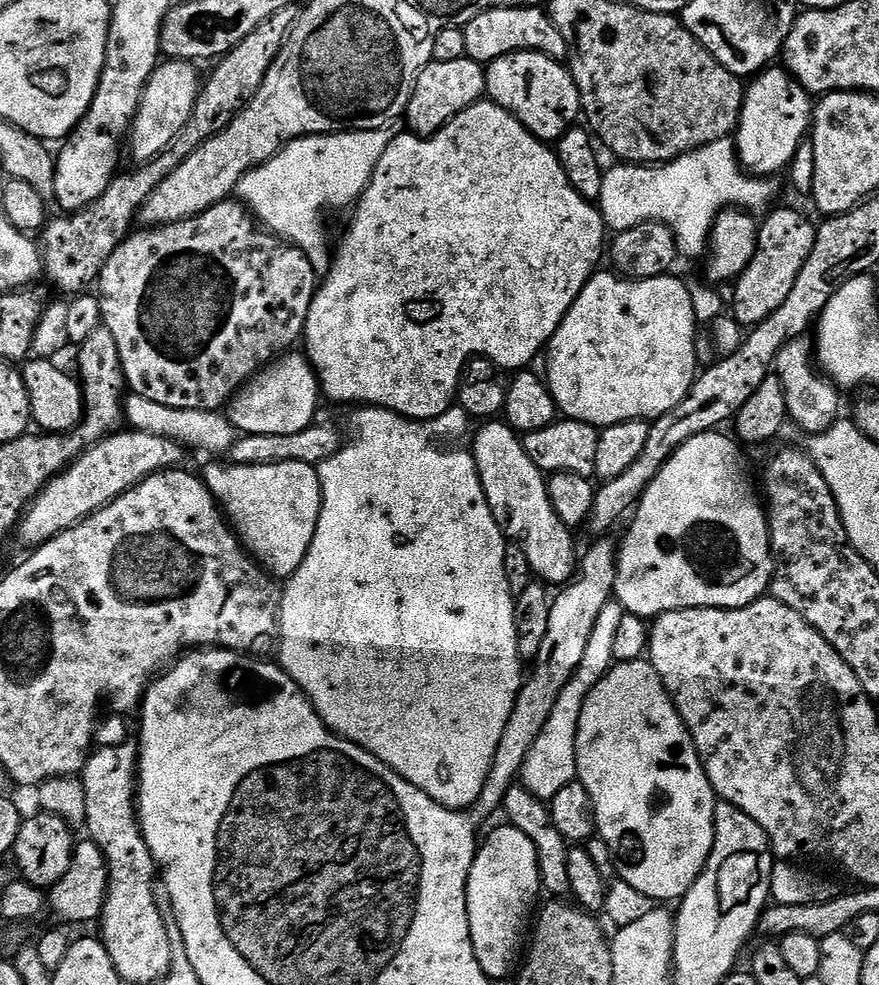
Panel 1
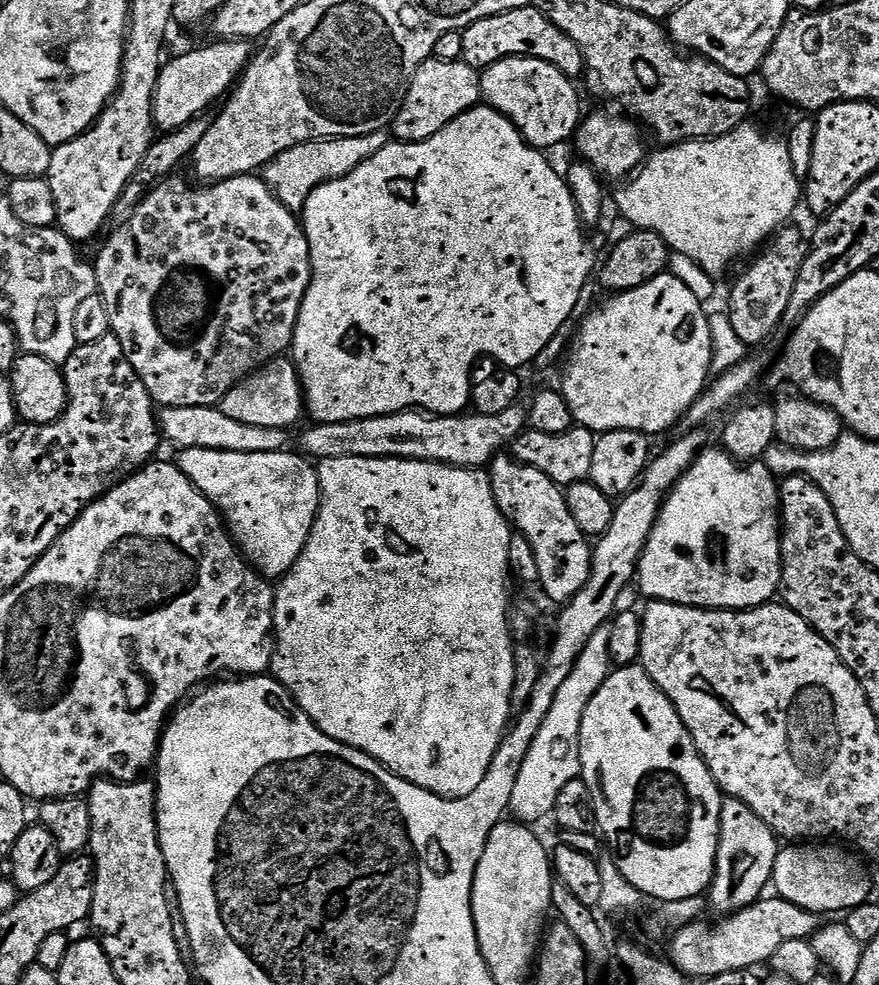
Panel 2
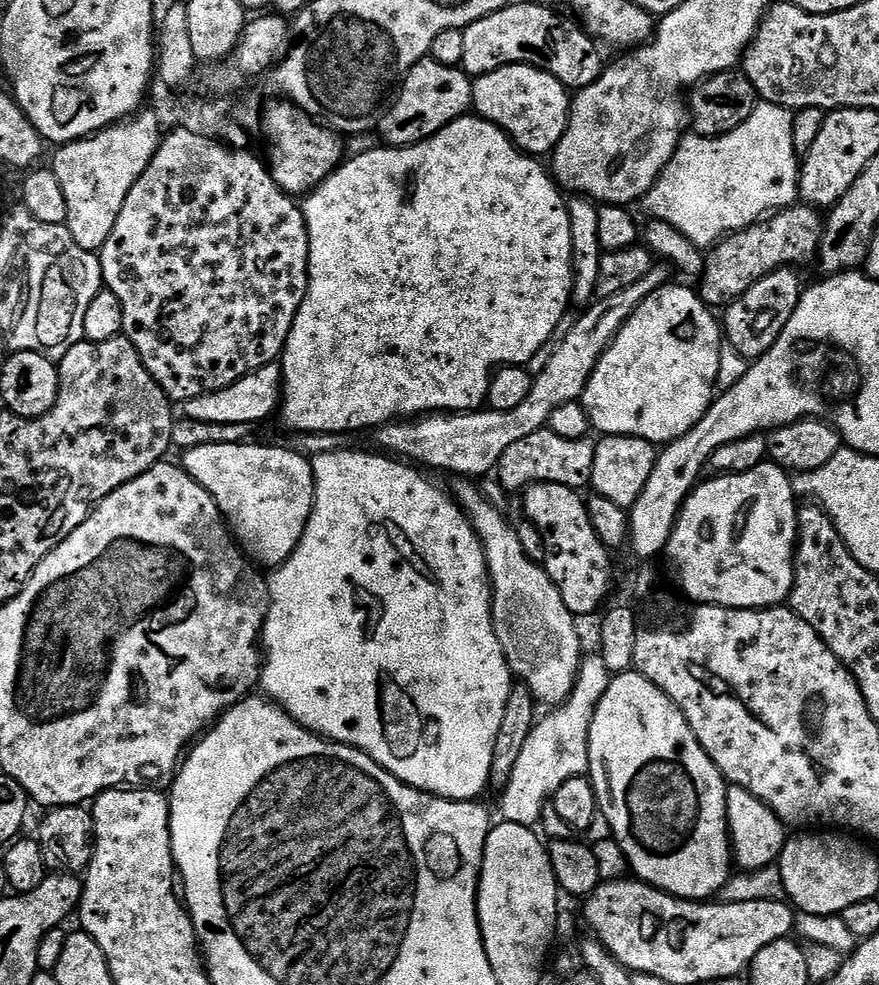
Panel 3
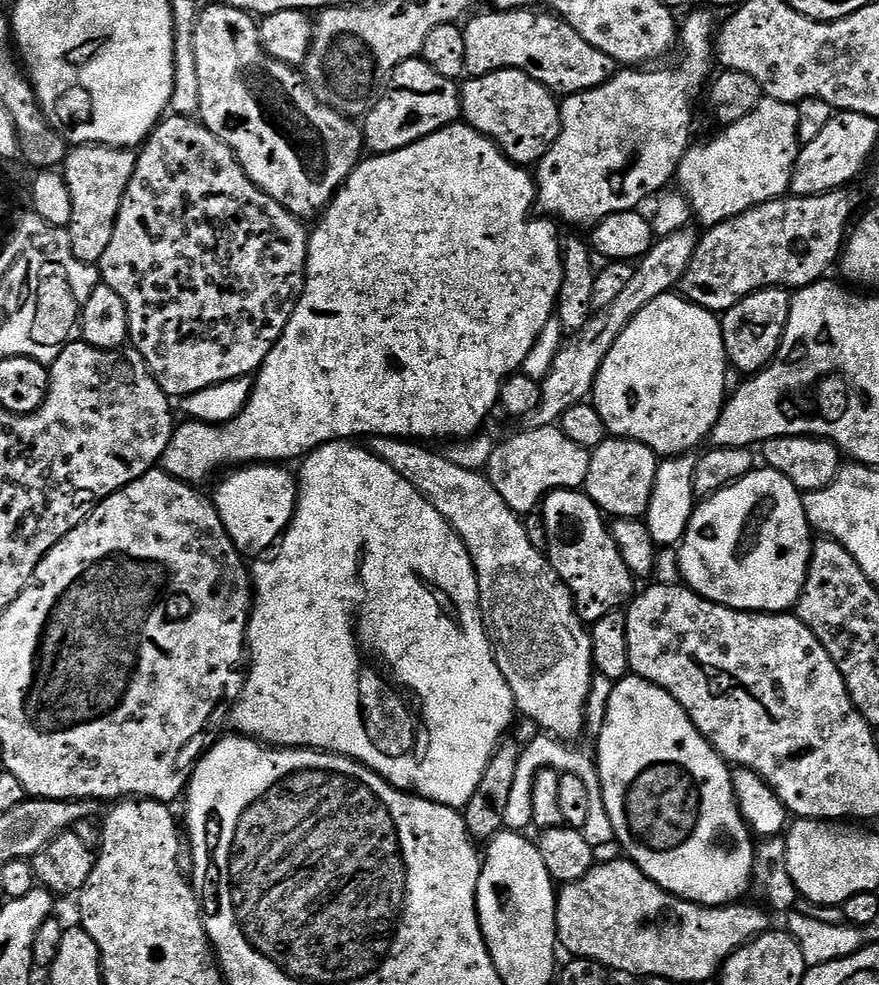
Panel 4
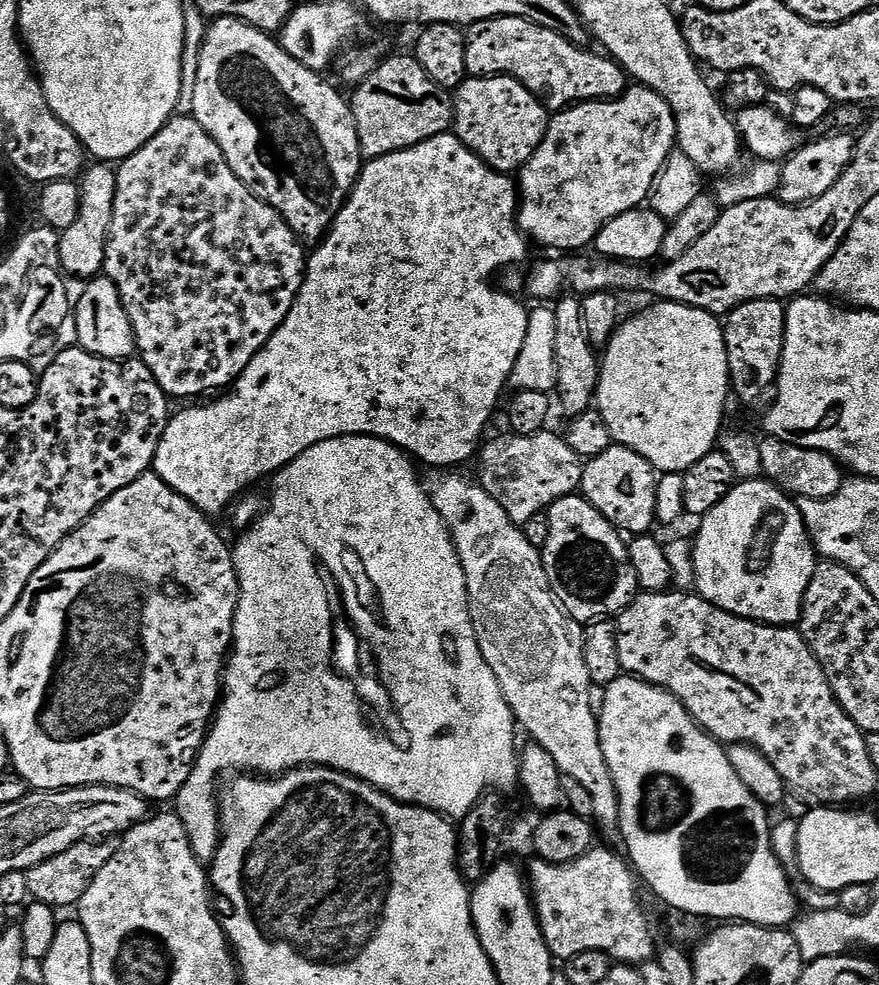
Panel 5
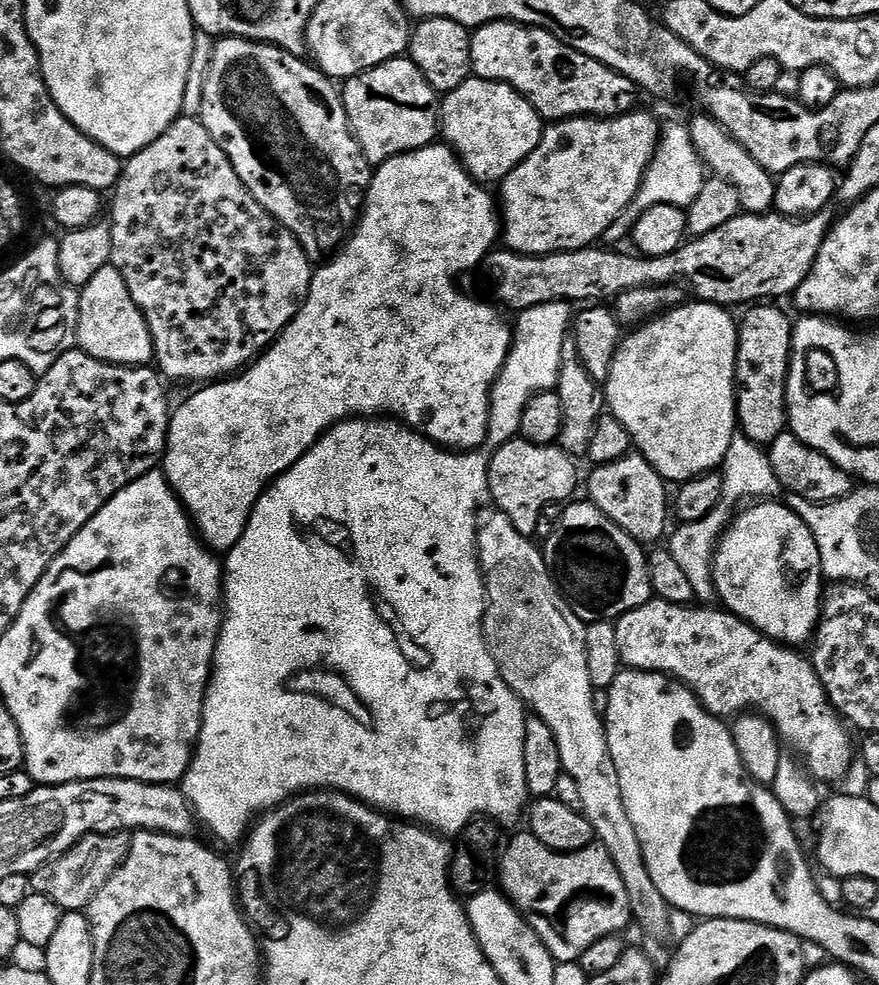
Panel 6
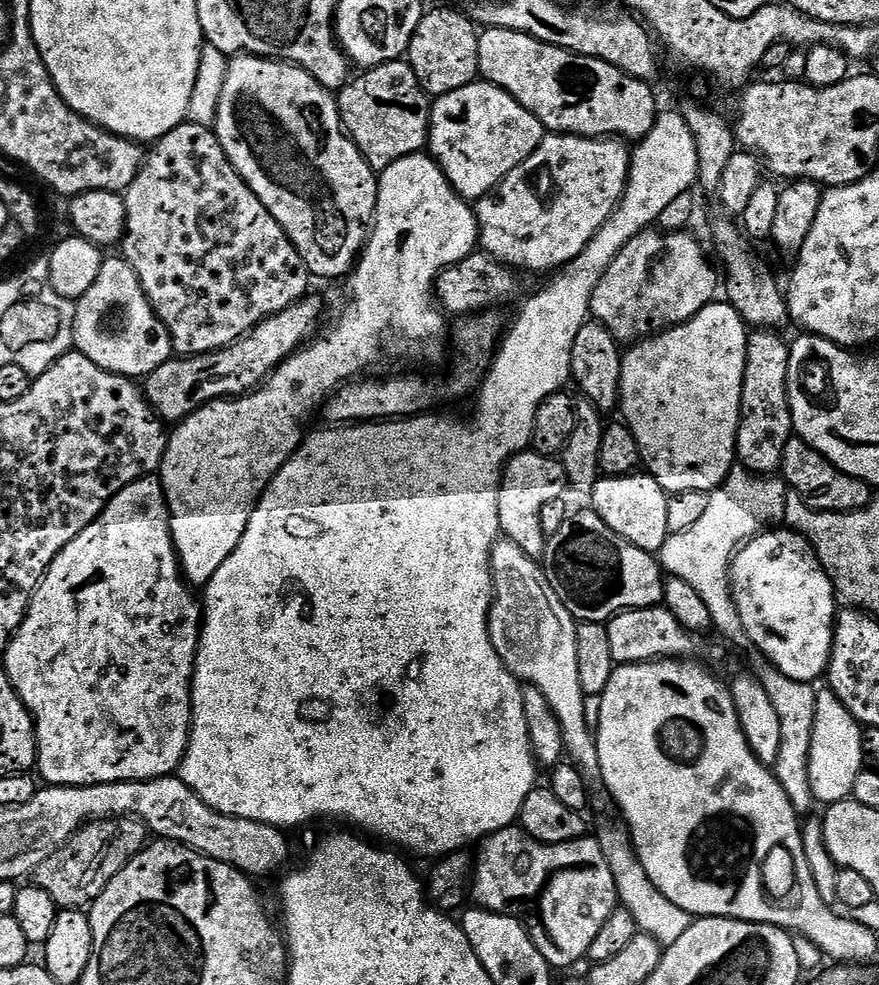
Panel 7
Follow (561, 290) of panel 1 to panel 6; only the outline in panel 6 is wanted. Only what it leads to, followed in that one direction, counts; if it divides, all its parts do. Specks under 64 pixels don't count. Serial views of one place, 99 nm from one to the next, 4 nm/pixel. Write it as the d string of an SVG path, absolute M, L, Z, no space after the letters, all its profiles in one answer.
M433 142L424 148L390 158L373 171L372 181L366 190L364 206L351 236L327 262L313 271L312 281L304 305L283 332L272 341L270 347L261 352L251 364L239 374L219 382L209 383L201 392L196 392L180 409L171 413L168 422L168 447L162 457L162 471L172 485L173 492L180 497L200 537L213 552L227 554L242 538L250 522L250 514L259 502L260 495L272 481L279 478L298 458L305 456L320 440L321 436L344 420L360 418L395 418L414 432L419 432L434 444L449 450L471 452L485 447L488 439L488 419L492 405L492 385L504 369L506 358L512 349L514 328L504 321L505 313L491 303L483 304L472 296L463 296L456 289L456 279L463 272L472 272L481 267L488 253L497 247L502 232L502 220L498 215L498 204L487 187L469 174L455 152L444 142Z

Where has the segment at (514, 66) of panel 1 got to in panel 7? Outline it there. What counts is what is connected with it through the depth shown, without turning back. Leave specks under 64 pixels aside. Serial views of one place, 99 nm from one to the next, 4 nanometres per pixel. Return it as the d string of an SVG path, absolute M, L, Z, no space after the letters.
M473 82L435 97L428 123L427 151L462 199L475 202L493 192L544 140L544 123L506 90Z

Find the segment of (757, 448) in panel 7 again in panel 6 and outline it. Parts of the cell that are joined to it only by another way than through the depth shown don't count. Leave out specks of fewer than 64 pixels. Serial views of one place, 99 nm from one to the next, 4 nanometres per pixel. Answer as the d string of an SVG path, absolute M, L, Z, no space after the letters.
M760 302L755 306L749 307L744 317L739 317L738 331L738 350L736 351L736 419L738 421L739 431L746 437L750 438L750 442L767 446L774 442L774 438L778 438L778 434L782 434L788 428L788 369L792 362L792 329L794 327L793 317L788 317L780 308L775 308L775 303Z

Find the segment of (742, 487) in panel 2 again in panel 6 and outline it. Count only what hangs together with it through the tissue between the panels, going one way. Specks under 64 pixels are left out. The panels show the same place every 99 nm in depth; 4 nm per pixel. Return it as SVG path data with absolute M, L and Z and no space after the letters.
M756 502L751 506L745 507L743 511L733 519L731 525L725 528L724 535L721 536L720 543L716 546L716 557L712 559L712 577L716 583L716 594L719 603L723 605L727 611L745 620L747 624L753 624L759 632L766 634L771 640L779 640L780 643L789 646L804 646L800 644L806 643L805 645L807 645L809 641L813 639L816 625L820 623L820 601L824 595L826 577L820 565L818 542L814 542L814 534L810 534L810 526L806 526L806 522L802 522L802 518L798 518L798 514L794 514L794 510L790 510L787 503Z

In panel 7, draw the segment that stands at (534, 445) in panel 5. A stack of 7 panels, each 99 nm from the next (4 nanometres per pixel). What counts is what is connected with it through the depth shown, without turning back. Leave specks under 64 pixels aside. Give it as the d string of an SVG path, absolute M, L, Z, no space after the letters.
M525 450L511 456L500 477L498 490L498 522L503 539L514 542L527 556L543 557L548 546L548 536L544 532L544 507L552 504L568 484L564 466L554 456L543 456L531 450Z

